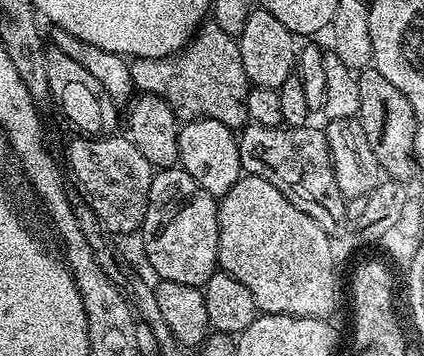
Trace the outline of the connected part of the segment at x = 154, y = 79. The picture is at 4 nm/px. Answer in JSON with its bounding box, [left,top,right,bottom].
[130,20,248,128]

